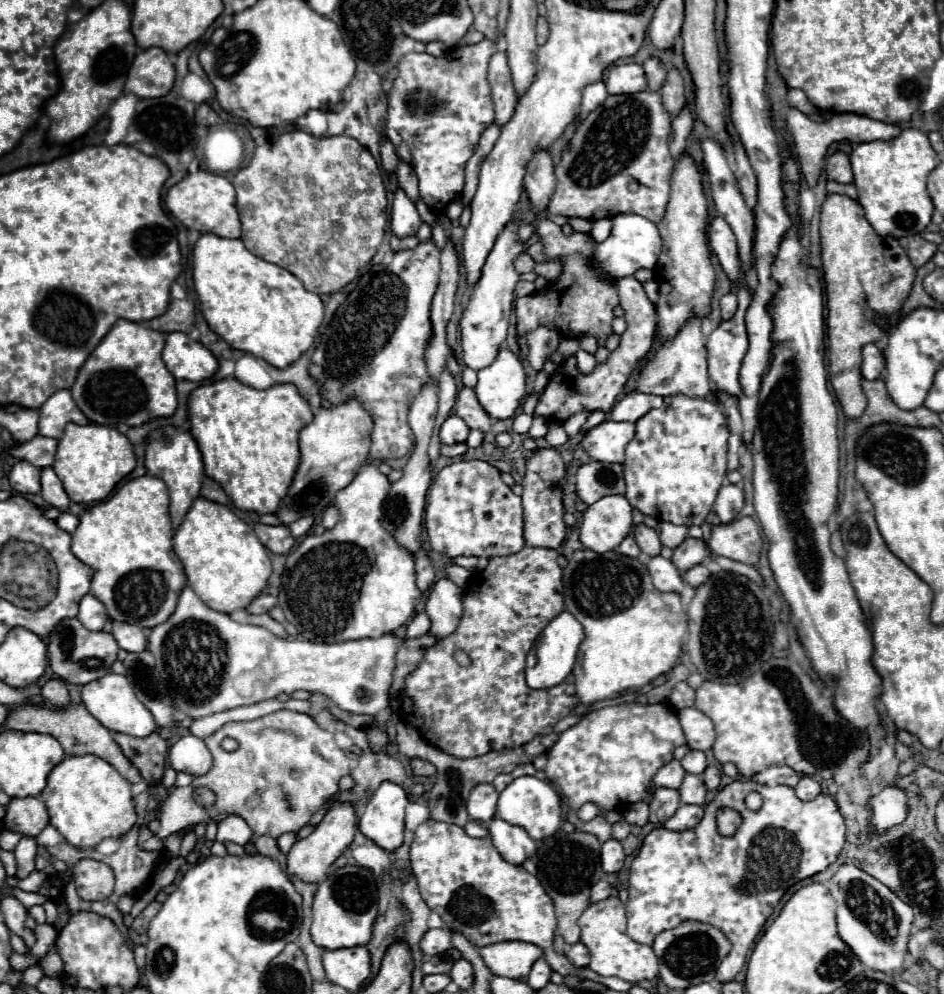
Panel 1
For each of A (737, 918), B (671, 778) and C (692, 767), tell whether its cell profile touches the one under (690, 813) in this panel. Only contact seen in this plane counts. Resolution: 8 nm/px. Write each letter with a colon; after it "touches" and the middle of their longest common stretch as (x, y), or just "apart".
A: touches (689, 827)
B: apart
C: apart

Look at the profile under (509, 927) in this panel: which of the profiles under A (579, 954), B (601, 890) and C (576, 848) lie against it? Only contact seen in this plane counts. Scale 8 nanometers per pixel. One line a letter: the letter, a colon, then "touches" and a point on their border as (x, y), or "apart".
A: touches (572, 963)
B: apart
C: touches (551, 900)

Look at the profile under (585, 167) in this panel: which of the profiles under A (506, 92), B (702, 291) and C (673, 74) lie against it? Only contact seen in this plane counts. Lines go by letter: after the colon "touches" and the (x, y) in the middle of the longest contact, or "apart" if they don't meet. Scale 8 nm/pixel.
A: apart
B: touches (669, 191)
C: touches (663, 105)

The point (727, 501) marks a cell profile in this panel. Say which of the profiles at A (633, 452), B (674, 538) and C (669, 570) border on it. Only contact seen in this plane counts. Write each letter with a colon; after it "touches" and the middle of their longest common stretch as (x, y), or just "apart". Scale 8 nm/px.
A: touches (716, 496)
B: apart
C: apart

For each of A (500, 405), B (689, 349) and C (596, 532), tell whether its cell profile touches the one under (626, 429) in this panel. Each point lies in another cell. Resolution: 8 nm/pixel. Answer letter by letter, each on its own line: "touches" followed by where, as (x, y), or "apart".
A: apart
B: apart
C: apart

